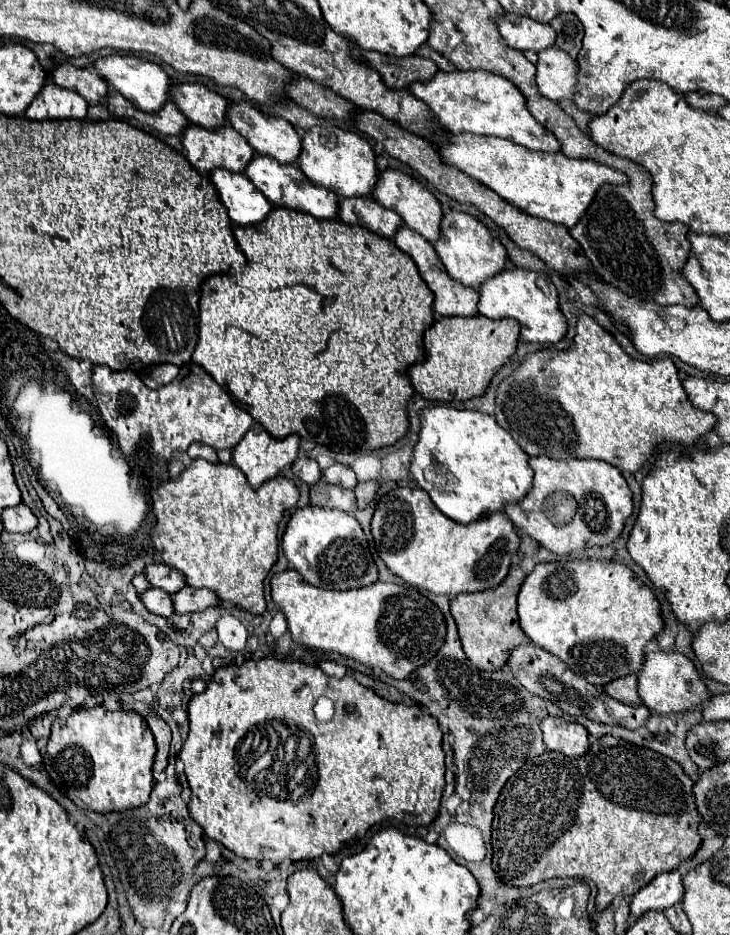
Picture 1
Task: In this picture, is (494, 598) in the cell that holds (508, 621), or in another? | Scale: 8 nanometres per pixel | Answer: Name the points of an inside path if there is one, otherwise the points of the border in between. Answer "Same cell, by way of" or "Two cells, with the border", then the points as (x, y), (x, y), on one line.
Same cell, by way of (500, 613)

